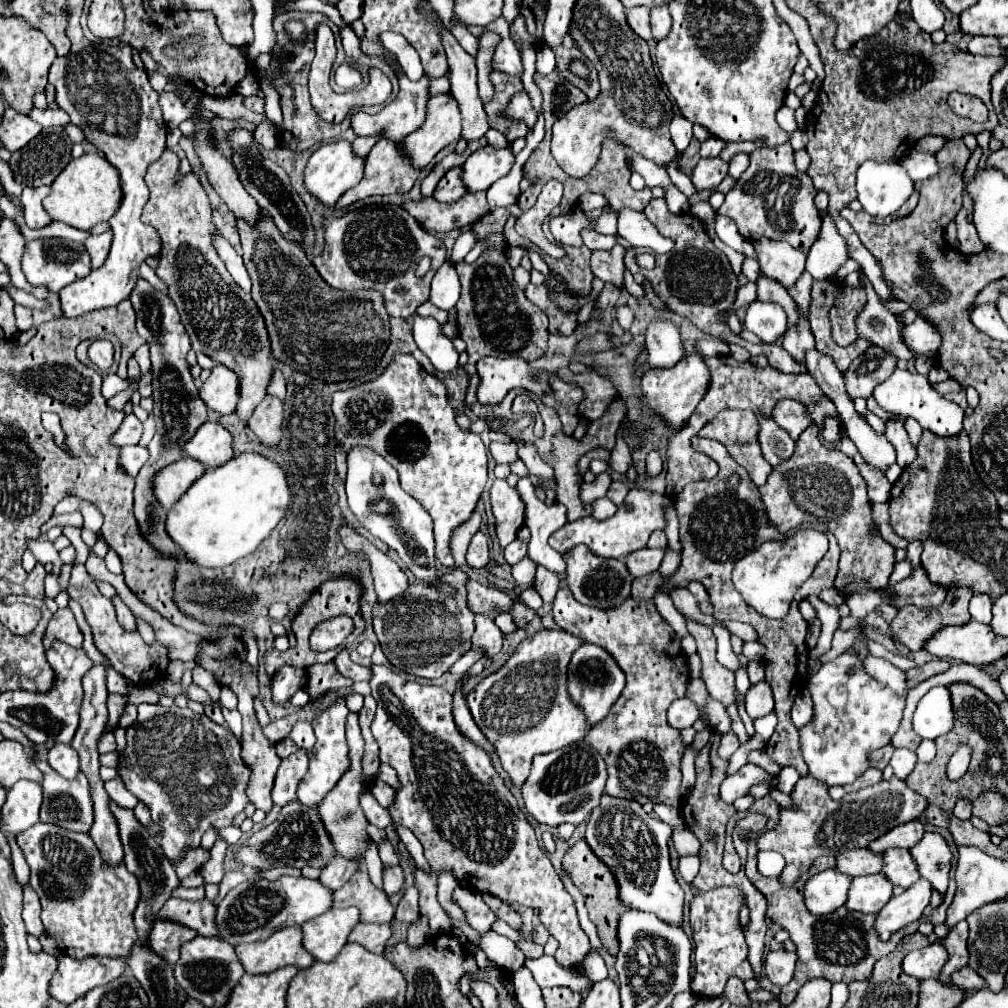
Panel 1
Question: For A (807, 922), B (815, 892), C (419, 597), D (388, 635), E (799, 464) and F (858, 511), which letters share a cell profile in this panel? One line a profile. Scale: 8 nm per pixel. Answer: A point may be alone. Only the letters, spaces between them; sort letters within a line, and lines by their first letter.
A
B
C D
E F

